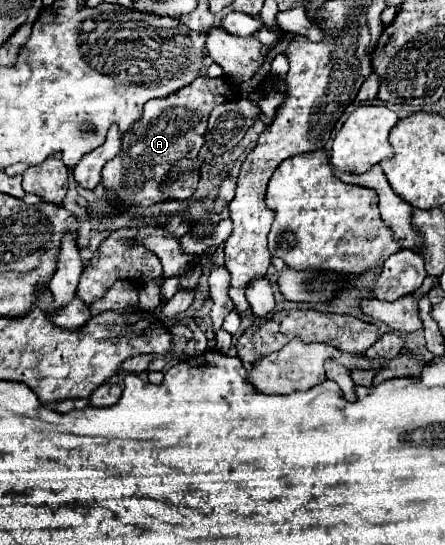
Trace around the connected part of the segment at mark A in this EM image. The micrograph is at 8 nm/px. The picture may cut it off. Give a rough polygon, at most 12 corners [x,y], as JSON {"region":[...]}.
{"region":[[226,78],[144,104],[102,184],[128,206],[204,144],[208,114],[236,100]]}

